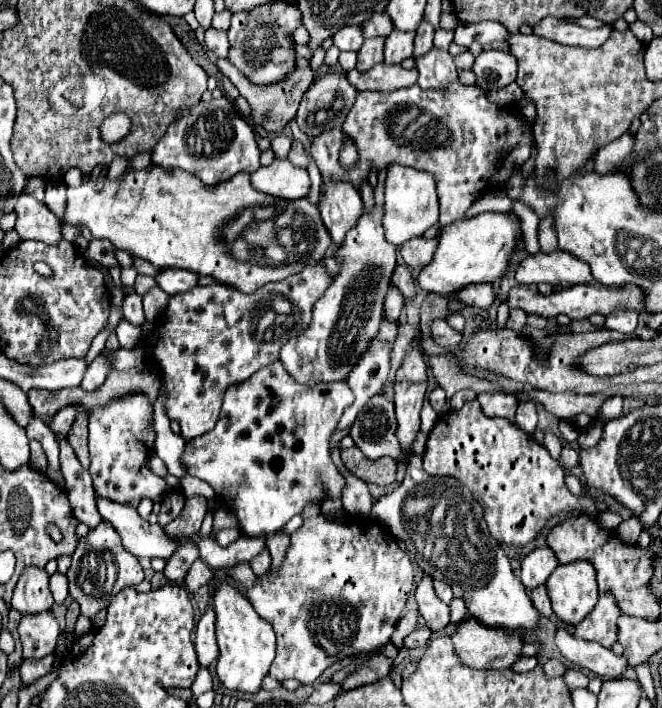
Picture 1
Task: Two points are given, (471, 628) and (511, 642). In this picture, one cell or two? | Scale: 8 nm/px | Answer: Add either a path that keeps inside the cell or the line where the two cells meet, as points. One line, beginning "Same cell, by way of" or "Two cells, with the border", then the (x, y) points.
Same cell, by way of (491, 637)

